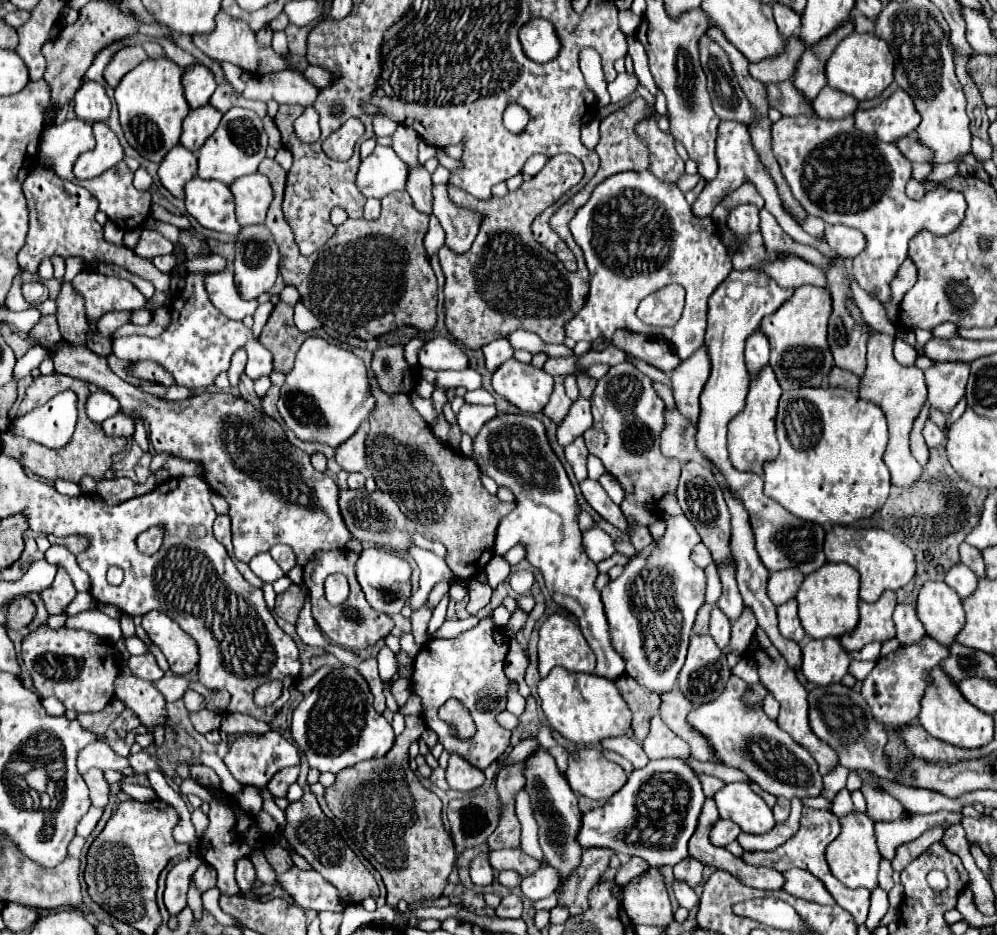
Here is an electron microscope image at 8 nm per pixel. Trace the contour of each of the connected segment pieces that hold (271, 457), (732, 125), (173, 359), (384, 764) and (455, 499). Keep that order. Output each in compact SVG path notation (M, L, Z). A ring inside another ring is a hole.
M58 346L52 360L56 372L90 382L100 390L110 392L120 402L124 412L136 412L140 418L144 418L150 424L150 442L156 452L166 450L174 456L198 460L202 464L206 482L216 494L222 494L230 506L234 556L238 560L250 562L254 554L266 552L274 544L288 544L296 554L296 564L304 568L304 564L308 564L308 560L312 560L316 552L346 548L346 544L352 540L352 534L348 532L340 514L336 482L328 474L314 470L314 466L310 464L310 456L288 442L284 428L274 418L264 416L262 410L256 410L248 400L224 392L202 392L180 402L170 402L146 394L138 386L132 386L118 378L110 370L106 356L94 354L88 346Z
M722 120L722 122L720 122L720 126L718 126L718 140L716 140L716 158L718 158L718 166L720 166L718 176L706 184L706 188L702 190L702 194L698 196L698 200L692 204L692 212L694 212L698 218L710 216L712 210L716 208L716 204L718 204L722 198L726 198L730 192L734 192L740 184L752 182L752 184L756 184L760 196L764 198L766 210L776 216L778 224L782 226L782 230L784 230L788 236L792 236L794 240L798 240L798 242L802 242L802 244L816 246L816 248L818 248L820 252L824 252L824 254L836 256L836 254L832 254L832 250L828 250L828 244L826 244L826 242L820 244L814 236L806 234L806 232L800 228L800 224L794 222L792 216L788 216L788 214L782 210L782 204L780 204L780 198L778 198L778 192L776 192L776 184L772 182L772 178L768 176L768 172L766 172L764 166L760 164L760 160L758 160L758 156L756 156L756 152L754 152L754 148L752 148L748 128L744 128L744 124L736 124L734 120Z
M194 272L194 274L188 274L184 278L184 288L176 294L176 300L182 302L182 304L178 308L176 308L176 304L170 306L170 314L172 314L170 326L158 338L148 338L148 336L122 336L122 338L116 338L112 342L112 354L116 358L124 360L124 362L140 362L140 360L156 362L166 372L170 372L174 376L176 384L186 386L186 388L204 388L204 386L214 384L214 380L216 380L216 376L220 372L228 370L234 350L244 348L248 352L248 378L258 380L260 376L270 376L270 372L272 372L272 354L256 338L252 338L252 330L244 328L242 322L230 320L218 308L212 308L212 302L208 300L208 292L204 292L204 276L208 276L208 272Z
M406 716L406 728L396 736L386 756L344 768L324 792L330 812L344 822L354 846L380 872L388 890L388 906L396 910L396 918L402 916L398 910L402 900L408 904L436 900L446 888L456 862L454 842L442 822L440 798L426 790L408 768L408 746L424 730L424 722L418 716Z
M370 372L370 380L372 380L372 396L376 398L376 408L372 410L372 416L368 418L368 420L370 420L370 434L368 434L368 438L366 438L366 462L368 462L368 466L370 466L372 470L376 470L376 472L370 472L372 478L376 480L376 484L378 484L380 490L384 490L384 492L388 492L388 494L392 496L392 500L398 504L398 508L404 512L404 516L416 526L416 532L420 532L420 534L422 534L424 538L428 538L428 540L434 540L434 542L440 542L440 544L446 546L446 550L448 550L446 562L448 562L450 570L456 574L458 580L470 580L470 578L474 578L478 572L484 570L484 566L486 566L486 564L490 562L490 558L494 556L494 536L496 536L496 528L498 528L498 522L500 522L500 510L502 510L502 516L506 516L508 512L514 510L514 504L502 504L500 500L492 498L492 496L486 492L486 488L482 486L482 480L480 480L480 470L478 470L478 466L474 464L474 460L470 460L470 458L466 458L466 456L460 456L458 452L452 452L450 448L444 448L444 446L434 438L430 426L424 422L424 418L410 406L408 394L394 394L394 396L388 396L388 394L384 394L384 392L378 388L378 384L376 384L374 376L372 376L372 372Z

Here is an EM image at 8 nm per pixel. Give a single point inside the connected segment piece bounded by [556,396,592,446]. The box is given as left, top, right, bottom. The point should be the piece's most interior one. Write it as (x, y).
(579, 419)

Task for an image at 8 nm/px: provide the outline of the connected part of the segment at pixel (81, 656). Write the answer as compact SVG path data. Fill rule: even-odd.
M42 624L28 636L24 636L22 660L32 676L38 696L40 698L54 696L76 714L98 712L114 696L112 680L118 676L120 666L116 664L112 646L108 646L106 640L92 632L72 628L52 630L48 624Z

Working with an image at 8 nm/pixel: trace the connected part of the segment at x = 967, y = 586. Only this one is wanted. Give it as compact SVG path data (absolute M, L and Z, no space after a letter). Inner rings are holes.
M956 562L946 572L946 582L948 582L948 586L952 586L958 592L960 598L966 598L976 590L978 578L970 568L964 568L964 564Z

